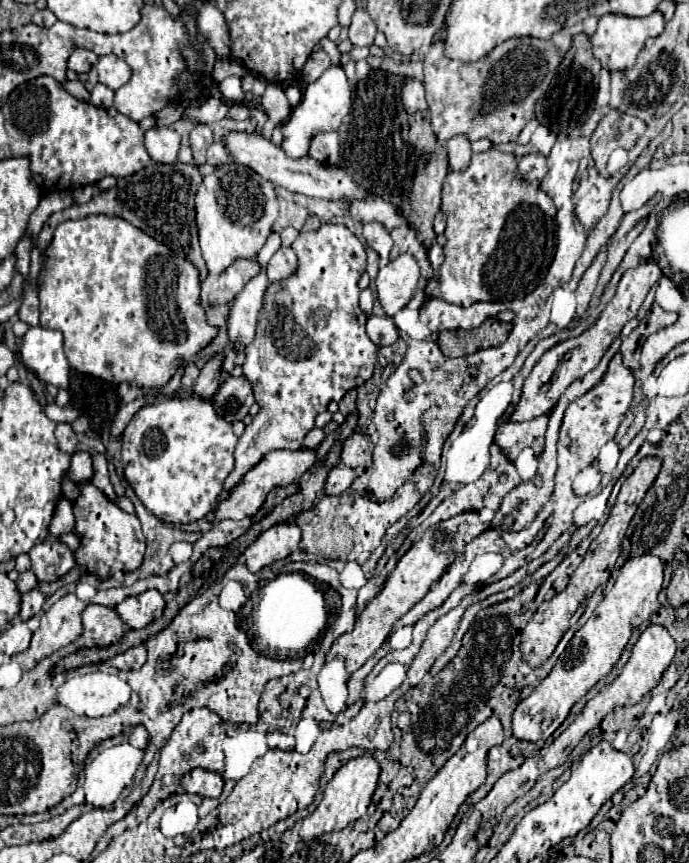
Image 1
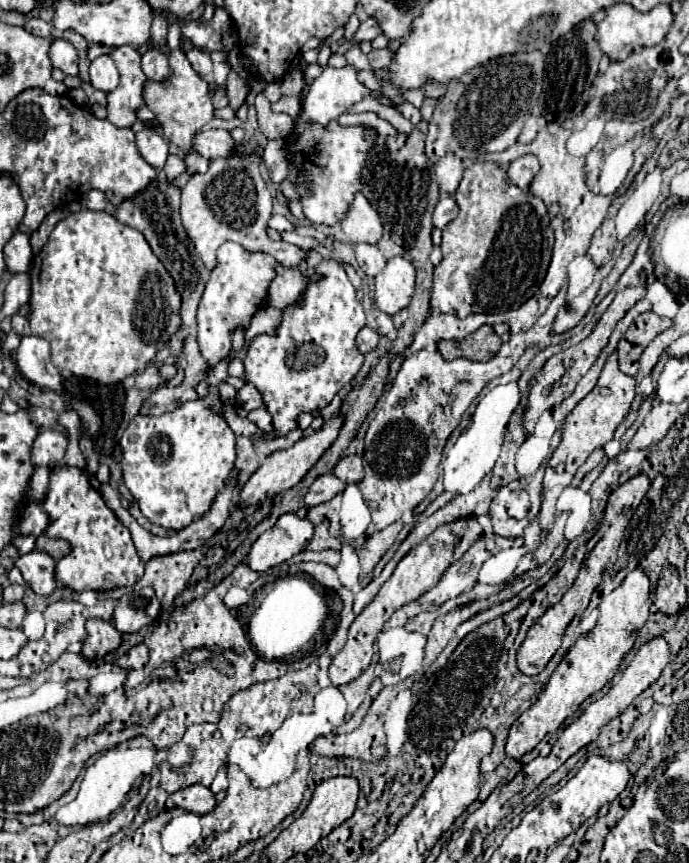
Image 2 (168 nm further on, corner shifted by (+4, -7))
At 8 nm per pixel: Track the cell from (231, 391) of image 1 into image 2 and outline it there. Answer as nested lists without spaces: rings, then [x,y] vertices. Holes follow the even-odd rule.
[[[245,383],[245,385],[237,391],[235,405],[237,405],[237,407],[243,407],[245,411],[253,411],[253,409],[259,409],[263,403],[261,403],[259,391],[257,391],[253,385]]]

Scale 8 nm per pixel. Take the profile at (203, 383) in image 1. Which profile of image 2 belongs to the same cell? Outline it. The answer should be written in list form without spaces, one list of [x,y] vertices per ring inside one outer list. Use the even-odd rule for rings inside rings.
[[[223,243],[217,251],[217,267],[211,271],[211,279],[205,285],[205,293],[197,311],[197,341],[209,371],[223,361],[231,351],[231,329],[249,327],[251,317],[259,305],[267,303],[267,287],[279,265],[271,255],[249,253],[237,243]]]

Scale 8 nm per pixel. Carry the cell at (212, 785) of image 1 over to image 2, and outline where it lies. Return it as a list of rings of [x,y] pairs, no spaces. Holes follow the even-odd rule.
[[[199,783],[189,785],[185,789],[179,789],[171,797],[173,797],[177,807],[183,807],[183,809],[187,809],[191,813],[197,813],[197,815],[207,815],[215,807],[213,791],[205,785],[199,785]]]

